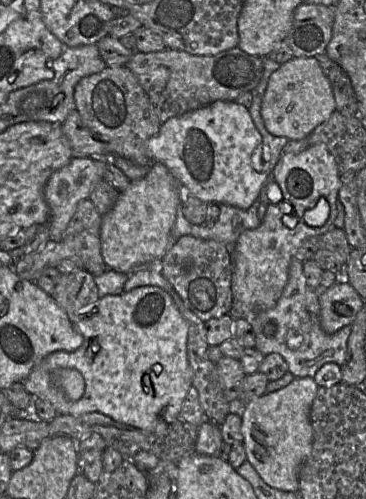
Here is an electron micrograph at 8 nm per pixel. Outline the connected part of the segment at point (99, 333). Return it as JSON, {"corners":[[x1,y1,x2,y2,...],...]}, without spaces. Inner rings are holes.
{"corners":[[145,286,135,288,129,292,123,292,119,295,107,295,100,298,95,304,96,307,90,308,89,311,96,311,98,307,98,311,96,314,90,316,86,314,82,316,76,323,75,328,78,332,83,336,83,344,82,346,74,352,66,352,66,351,56,351,50,355,48,355,28,376,25,380,25,389,32,395,33,397,37,397,40,399,47,400,51,402,53,407,56,409,58,414,66,414,66,415,81,415,90,412,99,412,104,415,109,416,113,420,117,422,124,423,126,425,133,426,135,428,153,432,157,428,159,422,164,422,166,424,170,424,177,420,179,412,182,407,182,403,185,399,185,396,192,385,193,381,193,370,190,366,187,354,187,340,188,340,188,326,181,315,179,309,174,303,172,297,162,288,156,286],[62,368,72,368,78,370,84,377,85,380,85,393,81,399,78,401,69,400,64,394,63,390,58,387,58,371]]}

